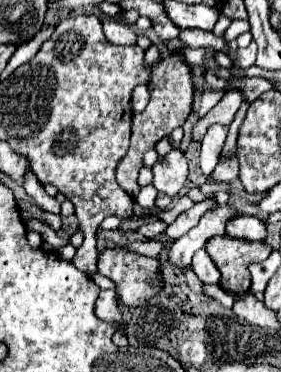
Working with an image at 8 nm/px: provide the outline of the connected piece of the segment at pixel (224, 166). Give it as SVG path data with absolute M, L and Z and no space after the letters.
M229 155L217 163L213 173L207 177L207 181L235 181L239 175L239 161L235 155Z

